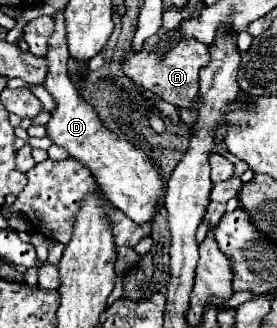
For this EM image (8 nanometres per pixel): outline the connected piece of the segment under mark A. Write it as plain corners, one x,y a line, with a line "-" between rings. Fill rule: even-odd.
186,40
180,42
178,46
174,46
174,50
166,50
166,58
160,60
162,50
166,50
166,42
160,42
160,46
154,52
128,52
128,58
122,62
124,74
136,82
142,88
152,90
154,94
158,94
162,100
170,102
176,108
196,108
196,100
198,100
198,82
200,82
200,70
208,66
210,60
210,52
208,46
202,46
200,42
194,40

